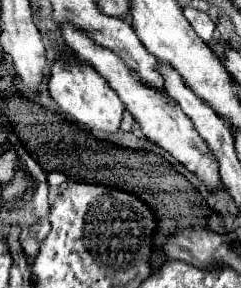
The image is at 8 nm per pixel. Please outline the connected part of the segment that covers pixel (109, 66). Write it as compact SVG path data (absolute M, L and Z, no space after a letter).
M63 24L61 30L63 30L63 40L67 42L67 46L71 46L73 52L81 60L87 60L109 82L109 86L117 92L117 96L121 98L121 102L125 104L125 108L133 114L133 118L141 126L143 134L151 142L155 142L157 146L161 146L163 150L167 150L187 170L195 172L199 176L199 180L203 180L207 184L209 190L217 190L221 186L221 178L219 178L219 170L215 166L215 158L211 158L211 152L207 150L207 144L203 142L203 138L199 138L197 130L193 128L191 120L183 114L183 110L179 110L179 106L173 100L169 100L163 94L159 94L157 90L149 88L141 78L137 78L123 64L123 60L117 54L113 54L109 48L103 48L103 46L97 46L95 42L91 42L73 24Z

